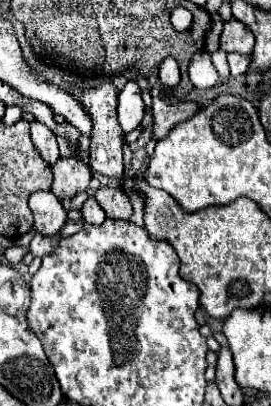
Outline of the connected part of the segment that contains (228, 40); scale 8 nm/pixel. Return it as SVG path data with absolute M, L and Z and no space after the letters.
M228 20L224 22L222 34L220 34L220 48L224 52L238 52L242 56L250 56L254 48L254 36L250 28L246 28L238 20Z

